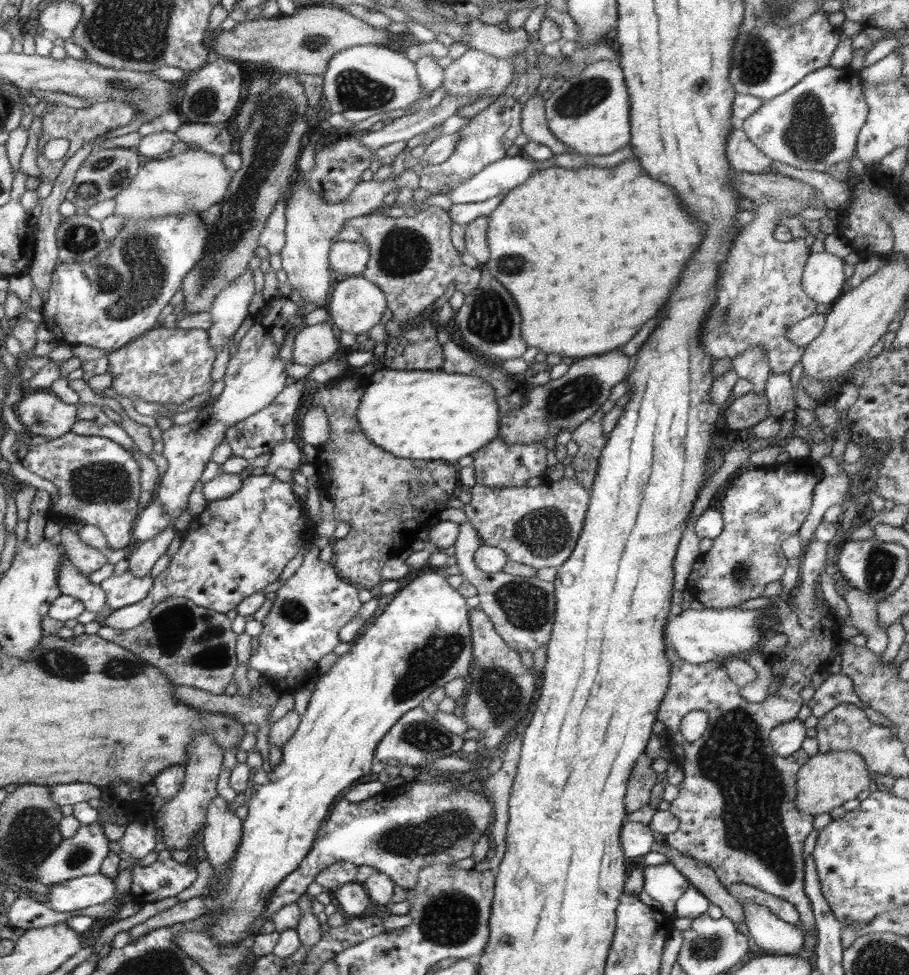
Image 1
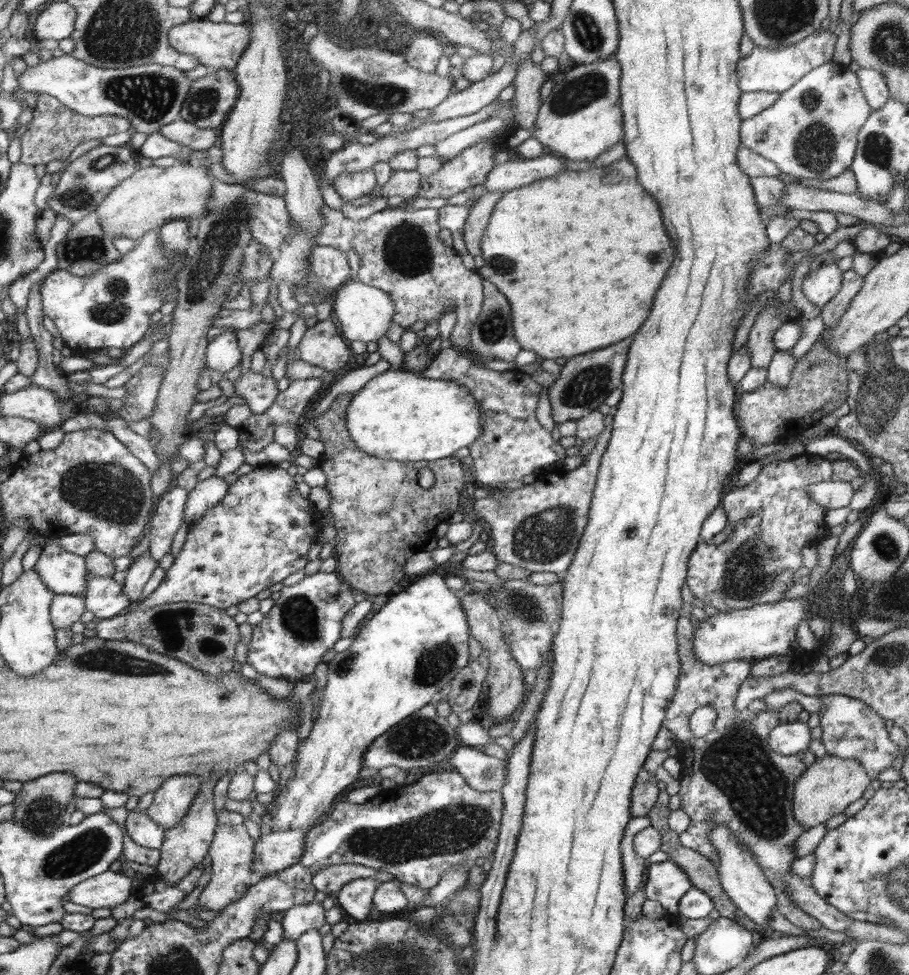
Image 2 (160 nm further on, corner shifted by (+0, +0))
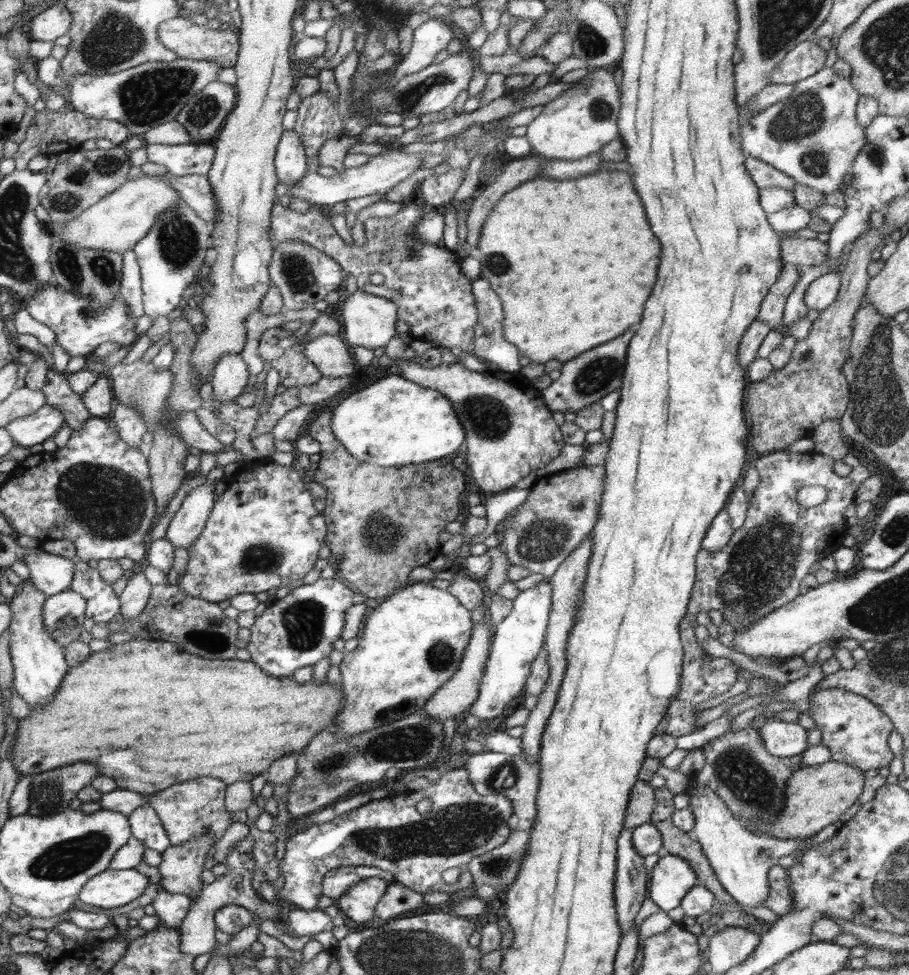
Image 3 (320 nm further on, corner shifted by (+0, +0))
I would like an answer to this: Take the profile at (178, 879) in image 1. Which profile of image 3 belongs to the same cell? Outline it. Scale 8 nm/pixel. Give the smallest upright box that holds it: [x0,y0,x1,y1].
[149,890,193,928]

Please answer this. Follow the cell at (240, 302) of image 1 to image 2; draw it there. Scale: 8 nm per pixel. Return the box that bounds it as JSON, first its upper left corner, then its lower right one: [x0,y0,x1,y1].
[206,331,242,377]

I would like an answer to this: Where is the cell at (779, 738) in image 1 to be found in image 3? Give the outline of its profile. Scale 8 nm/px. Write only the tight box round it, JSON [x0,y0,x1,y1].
[759,719,809,759]

